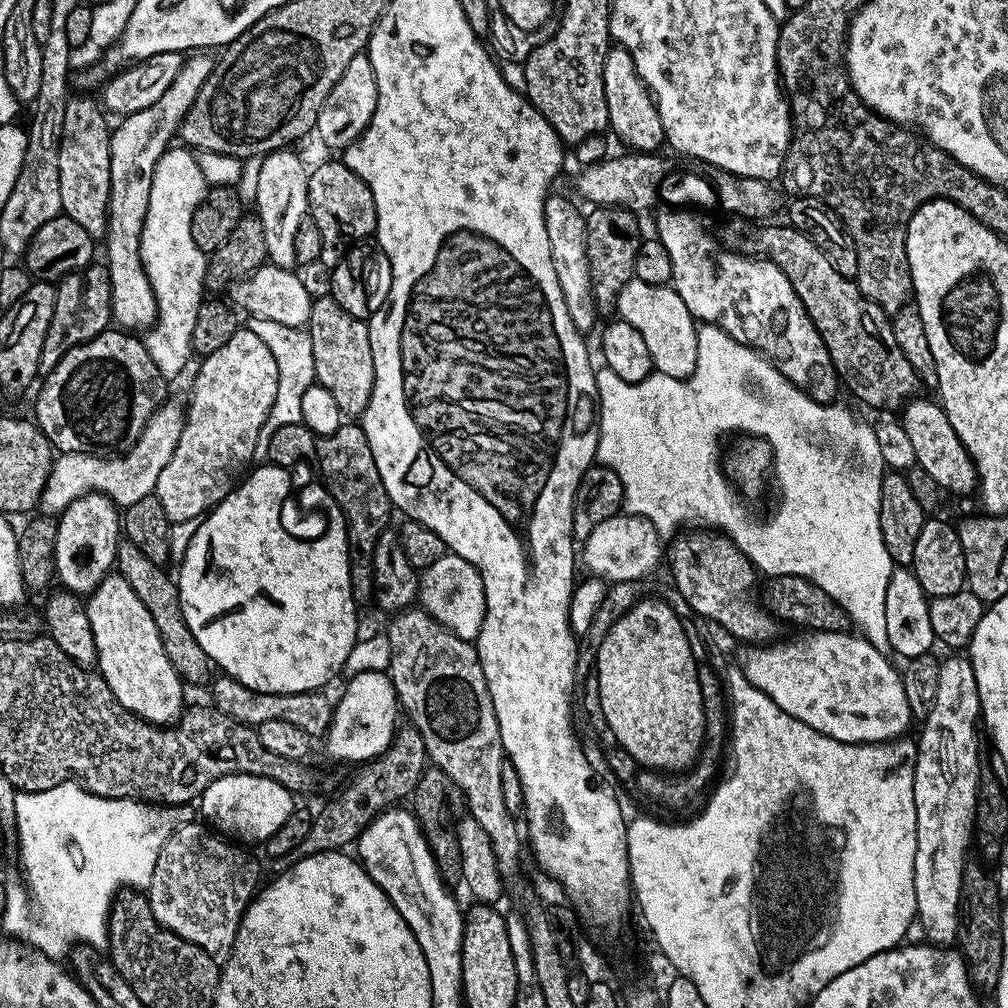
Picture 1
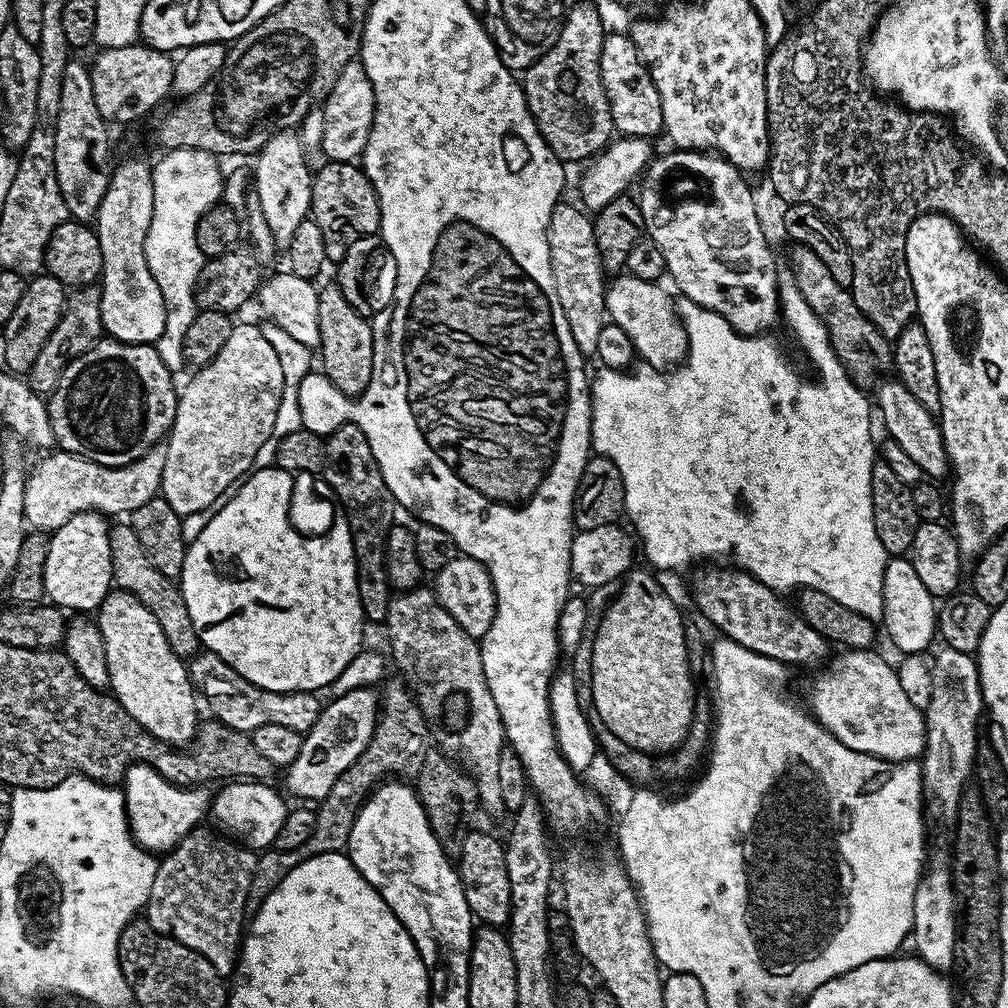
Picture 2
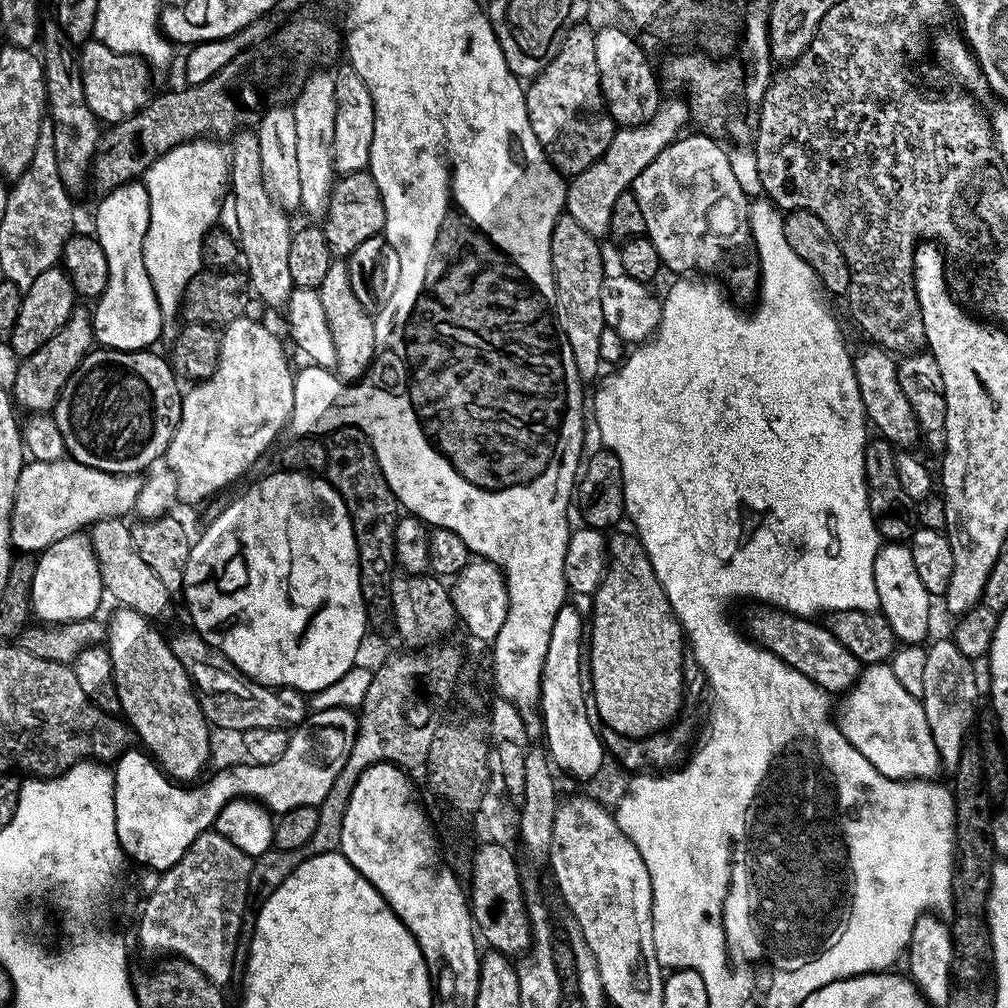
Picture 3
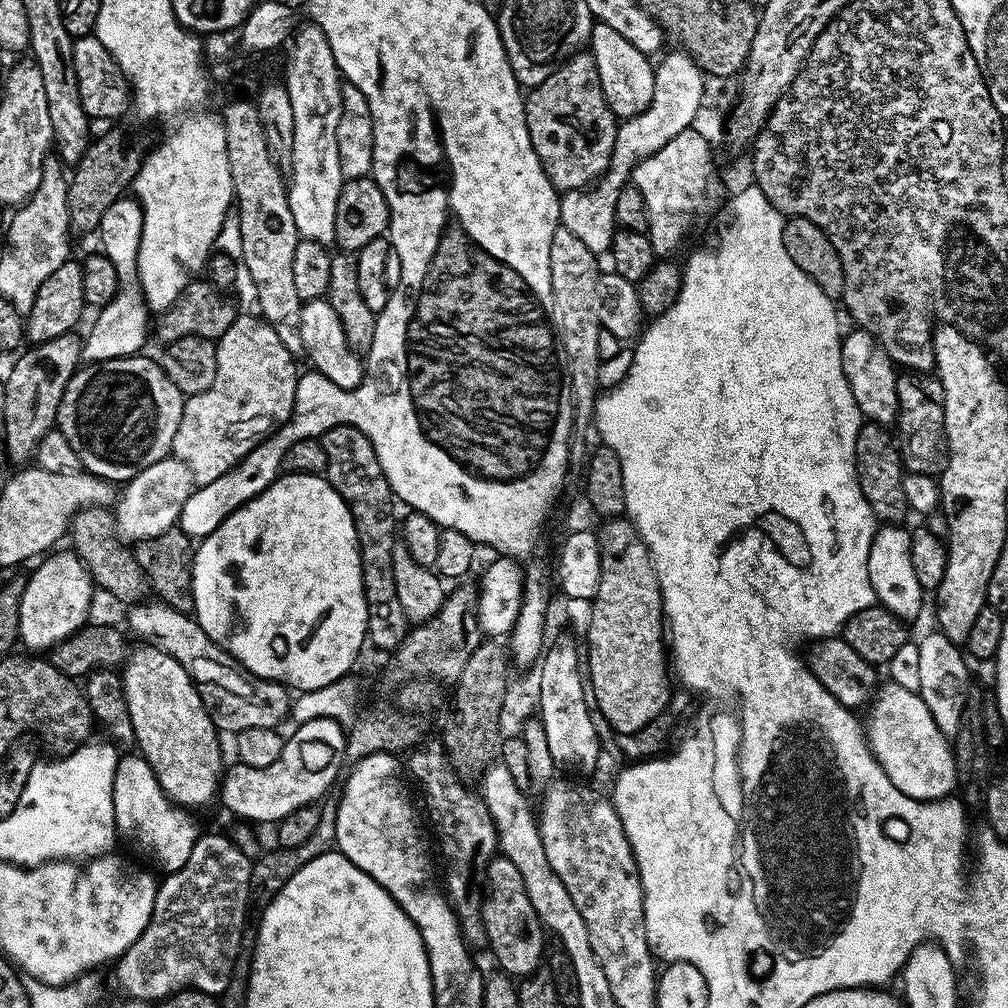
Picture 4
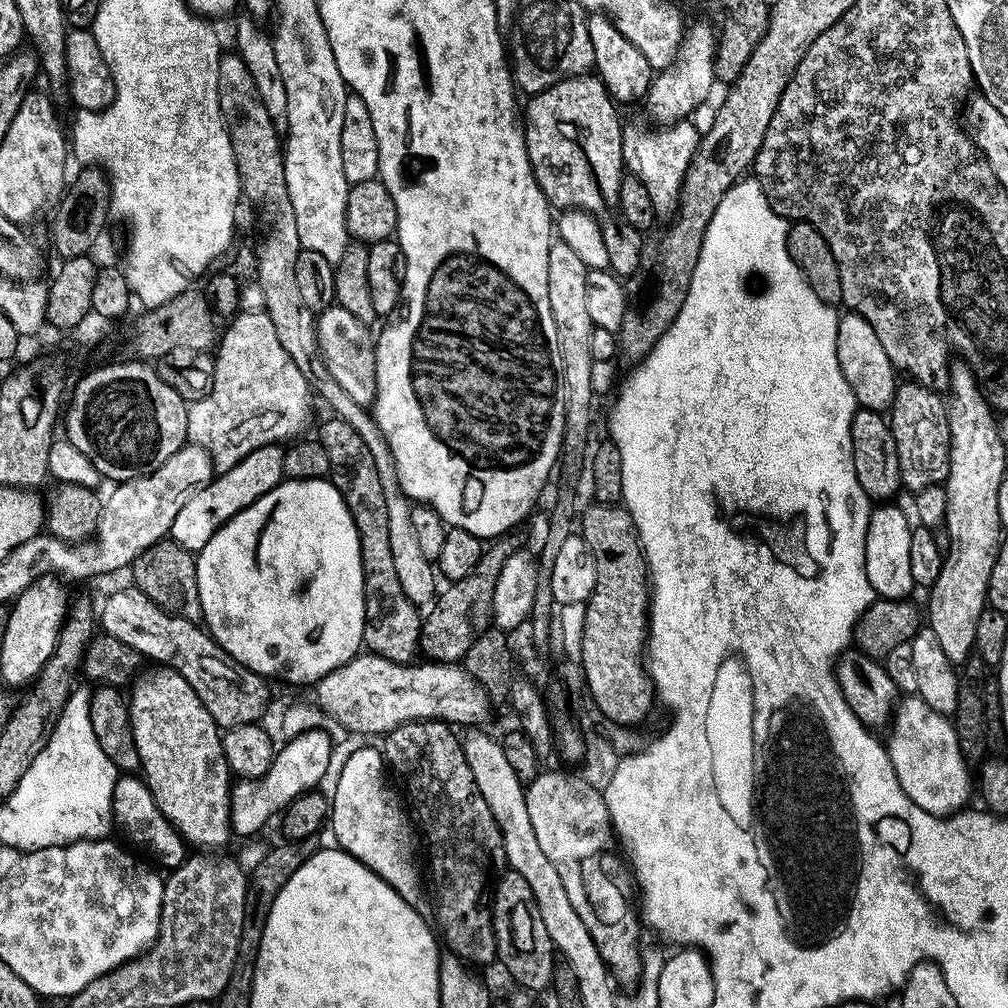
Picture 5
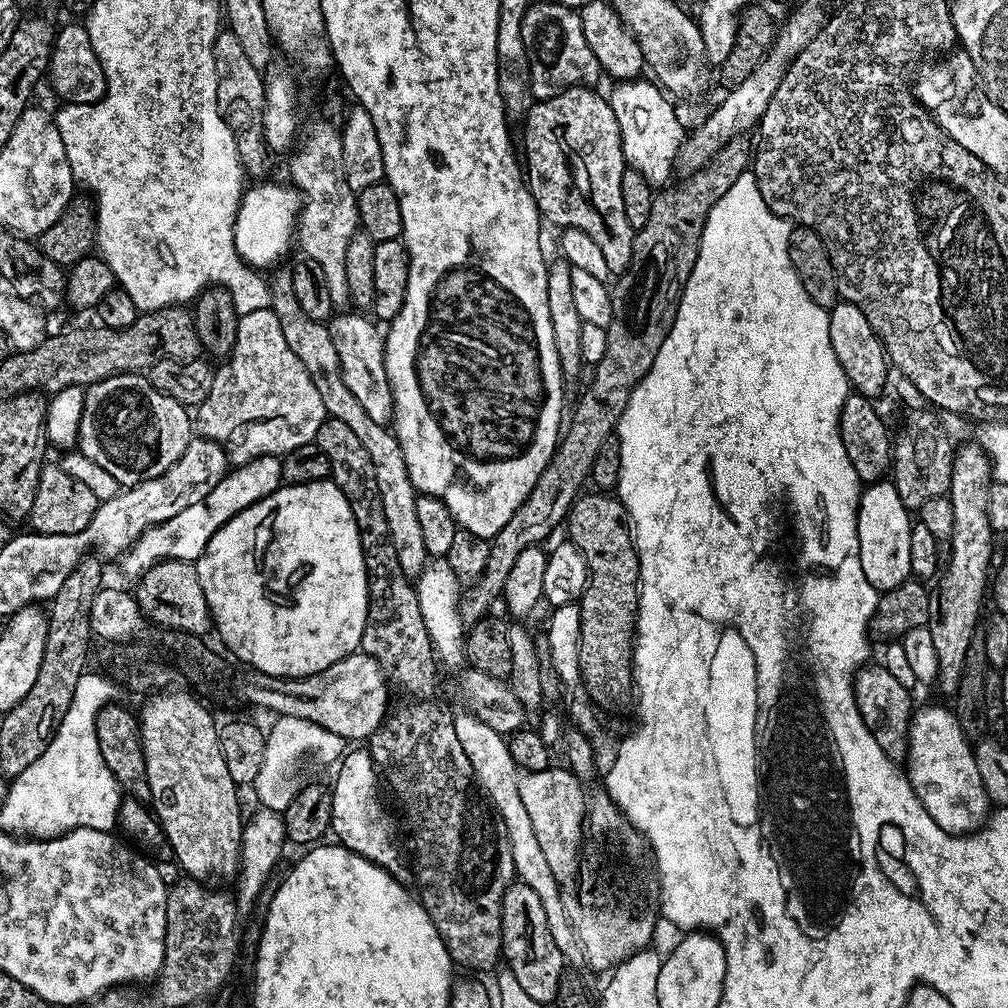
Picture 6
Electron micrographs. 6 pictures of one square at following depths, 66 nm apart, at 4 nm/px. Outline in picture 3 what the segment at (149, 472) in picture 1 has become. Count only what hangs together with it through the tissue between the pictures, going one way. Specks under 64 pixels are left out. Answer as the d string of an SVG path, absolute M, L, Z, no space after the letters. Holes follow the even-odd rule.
M65 458L55 460L54 462L42 462L41 460L32 460L25 463L24 468L18 474L18 488L14 494L14 506L12 507L12 547L20 554L39 554L45 548L49 548L54 542L58 542L62 538L66 538L74 532L87 529L89 525L98 520L106 518L124 518L127 517L127 512L131 513L135 509L138 502L138 494L144 485L143 479L139 475L127 476L126 474L114 474L106 470L98 470L97 468L87 468L85 464L79 464L77 460Z

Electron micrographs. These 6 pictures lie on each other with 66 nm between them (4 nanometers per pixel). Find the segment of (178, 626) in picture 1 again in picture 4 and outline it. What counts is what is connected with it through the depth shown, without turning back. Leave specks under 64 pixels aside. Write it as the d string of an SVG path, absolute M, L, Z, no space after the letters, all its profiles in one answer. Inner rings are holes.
M107 507L81 508L72 517L70 525L71 547L88 567L88 572L97 585L100 584L112 596L127 602L140 602L149 591L148 579L138 566L133 549L121 540L116 530L116 519Z

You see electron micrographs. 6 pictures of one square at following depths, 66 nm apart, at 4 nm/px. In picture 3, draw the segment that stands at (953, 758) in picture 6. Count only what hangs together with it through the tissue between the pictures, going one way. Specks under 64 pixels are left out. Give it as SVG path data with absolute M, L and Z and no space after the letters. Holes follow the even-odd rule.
M891 663L869 664L861 671L860 676L856 679L856 683L848 689L844 700L840 704L840 716L838 712L838 727L845 738L848 739L848 745L854 750L858 750L858 754L862 754L862 758L866 758L866 762L870 762L878 769L880 773L891 780L932 780L935 772L941 771L940 755L938 754L938 746L934 746L934 734L930 730L930 722L926 722L926 714L924 713L924 705L917 697L906 694L905 688L898 682L898 678L894 678L894 670Z

